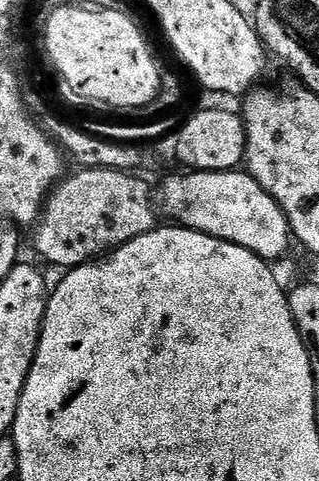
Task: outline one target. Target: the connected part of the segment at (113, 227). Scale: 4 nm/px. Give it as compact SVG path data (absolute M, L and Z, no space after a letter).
M82 168L80 172L73 173L70 177L68 174L49 194L39 224L32 230L33 245L37 248L38 255L47 264L58 265L61 271L78 269L90 261L104 258L120 245L126 245L131 239L150 233L159 225L159 209L155 204L154 190L152 193L148 183L137 178L140 176L129 171L109 168Z

